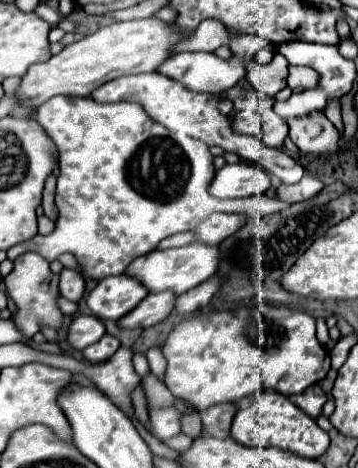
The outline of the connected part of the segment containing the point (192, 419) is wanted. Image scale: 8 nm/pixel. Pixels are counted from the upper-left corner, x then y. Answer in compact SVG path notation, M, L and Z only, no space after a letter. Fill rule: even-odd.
M197 411L185 413L181 417L181 430L186 435L190 436L191 438L196 438L202 430L202 422L200 415Z

